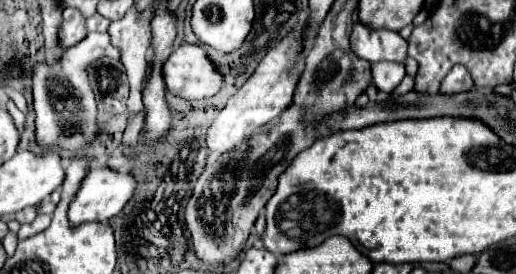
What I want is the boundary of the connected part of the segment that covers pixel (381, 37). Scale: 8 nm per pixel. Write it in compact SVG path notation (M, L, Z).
M355 21L351 31L351 49L357 57L367 59L369 63L379 61L399 61L407 57L407 41L389 29L371 29L361 21Z

